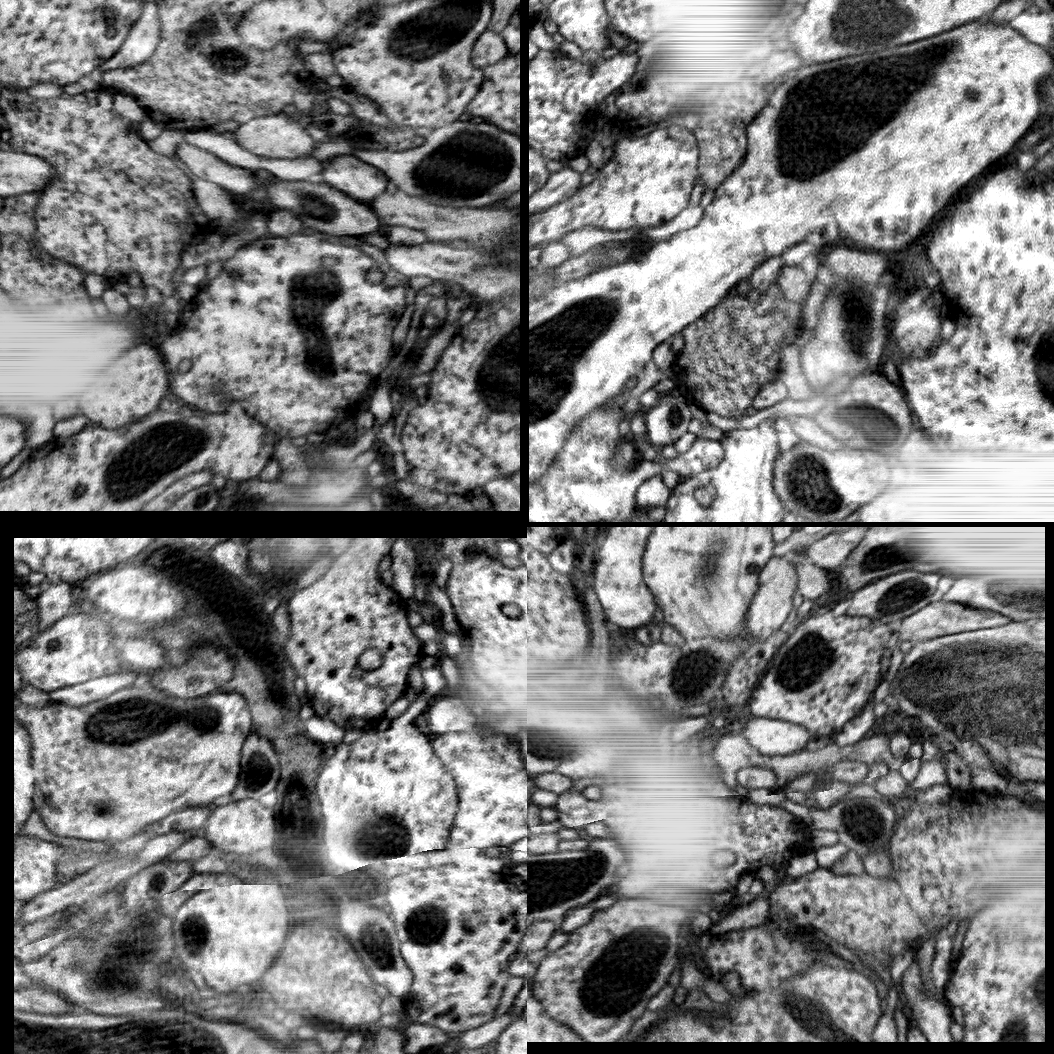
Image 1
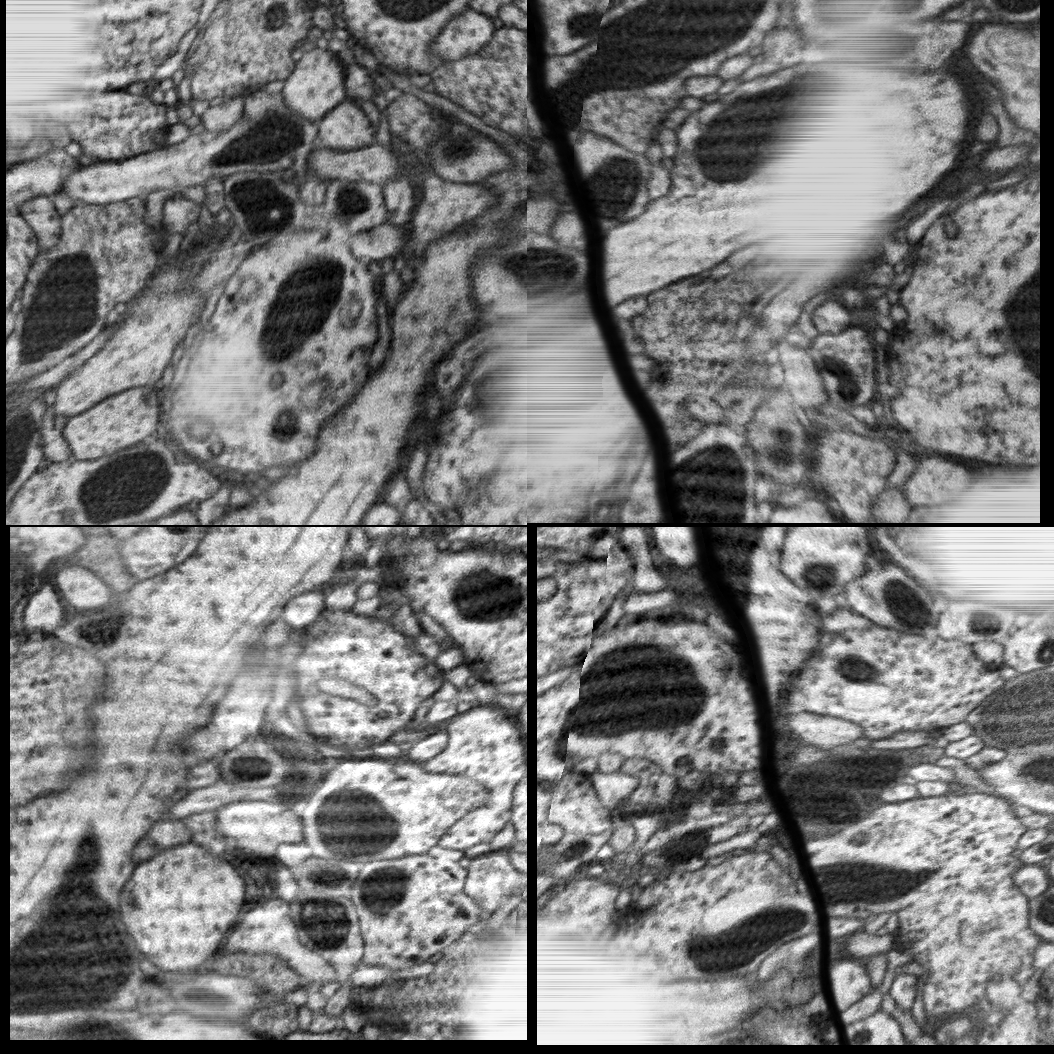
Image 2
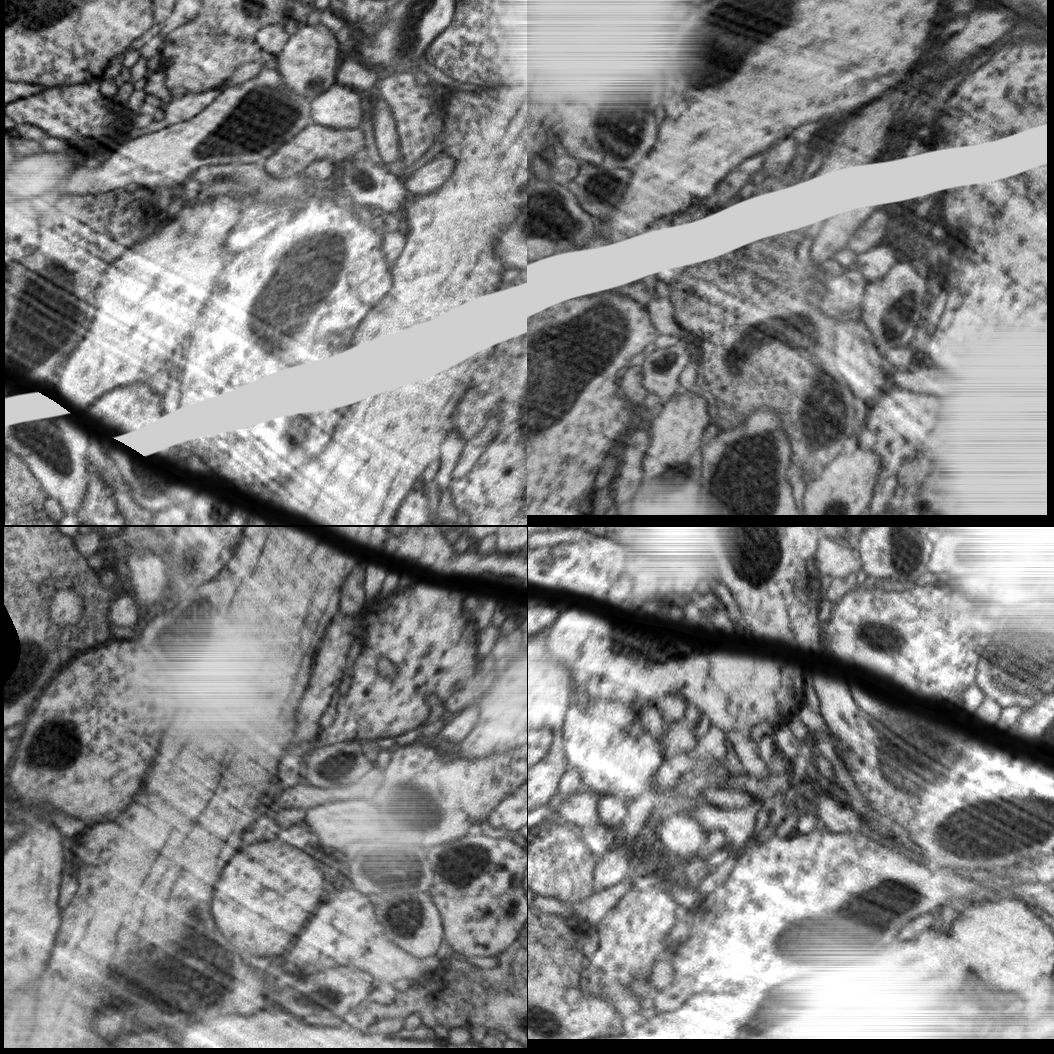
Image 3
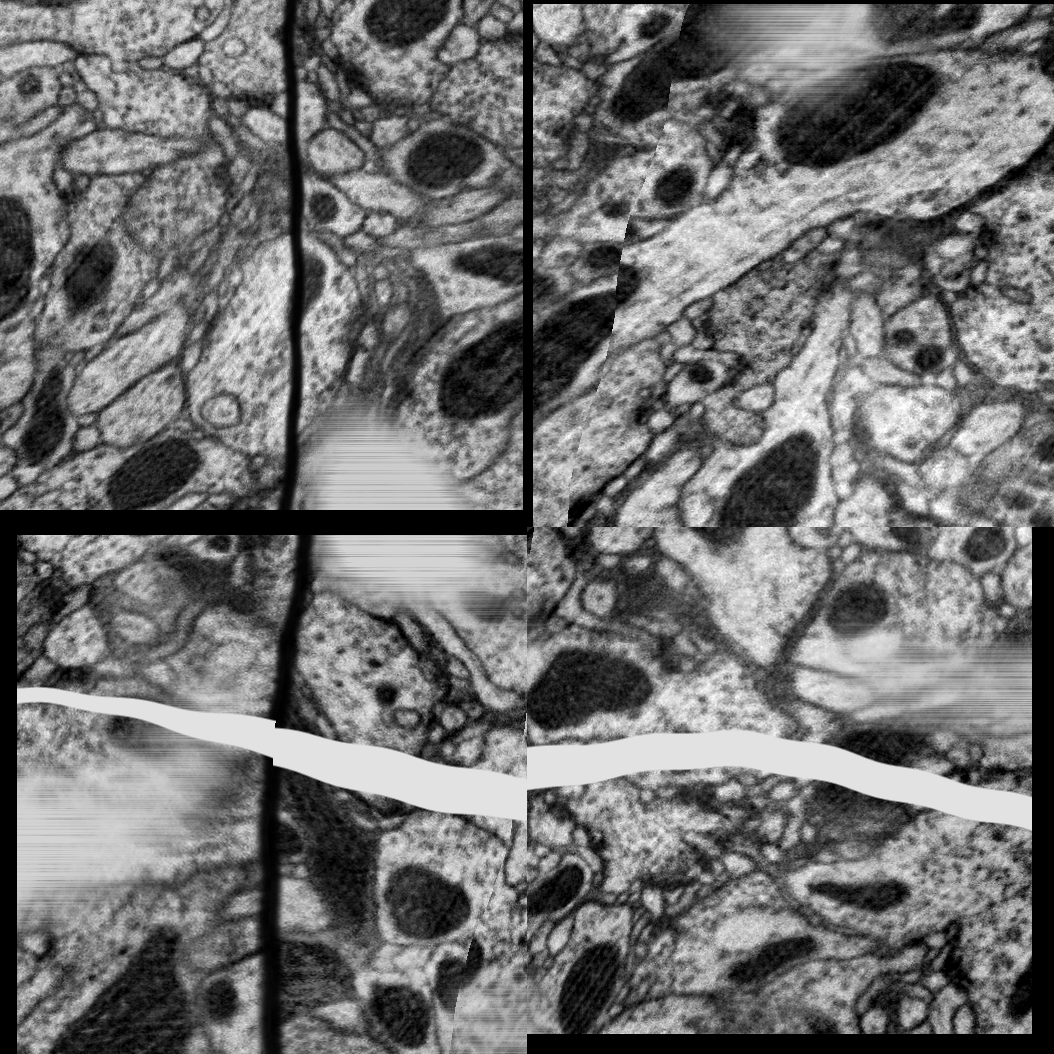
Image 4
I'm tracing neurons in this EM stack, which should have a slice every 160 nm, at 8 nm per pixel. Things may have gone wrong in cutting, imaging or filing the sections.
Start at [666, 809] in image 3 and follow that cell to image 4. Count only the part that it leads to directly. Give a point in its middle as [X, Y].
[554, 826]

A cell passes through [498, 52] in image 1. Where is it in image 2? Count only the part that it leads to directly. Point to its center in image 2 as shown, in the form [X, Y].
[472, 31]

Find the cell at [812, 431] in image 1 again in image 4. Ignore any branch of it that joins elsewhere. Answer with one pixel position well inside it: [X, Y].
[879, 370]

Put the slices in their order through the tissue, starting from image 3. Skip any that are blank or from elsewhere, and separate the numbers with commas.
3, 2, 4, 1

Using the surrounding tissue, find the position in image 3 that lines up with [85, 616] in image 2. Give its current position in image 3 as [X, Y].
[167, 626]

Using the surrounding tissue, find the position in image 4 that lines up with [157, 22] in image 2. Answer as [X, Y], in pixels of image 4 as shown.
[182, 2]

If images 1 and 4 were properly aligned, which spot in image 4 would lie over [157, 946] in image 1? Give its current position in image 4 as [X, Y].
[154, 1026]

